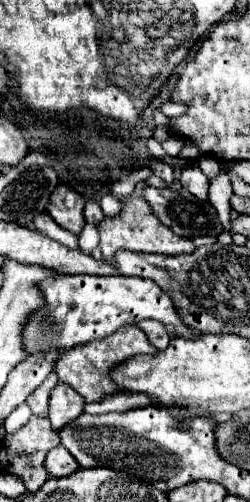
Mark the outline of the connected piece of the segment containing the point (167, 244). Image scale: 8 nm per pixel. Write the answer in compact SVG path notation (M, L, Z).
M128 196L120 200L122 210L116 216L104 216L96 224L96 230L100 234L100 244L98 248L102 250L104 260L114 264L114 254L116 250L138 250L138 252L156 252L156 254L190 254L194 252L194 244L190 238L180 238L176 236L170 228L166 228L152 212L146 200L142 196Z

